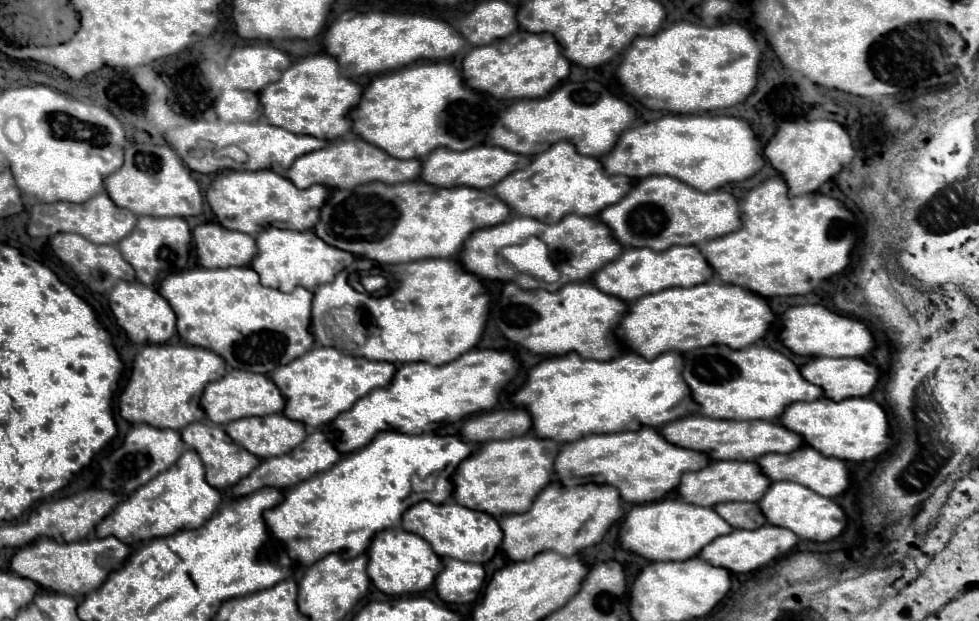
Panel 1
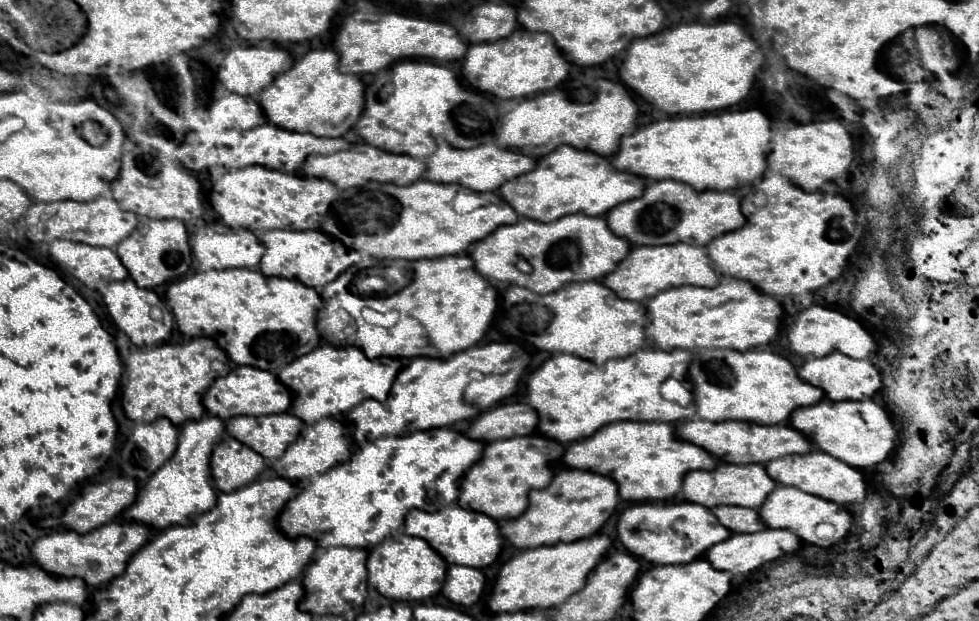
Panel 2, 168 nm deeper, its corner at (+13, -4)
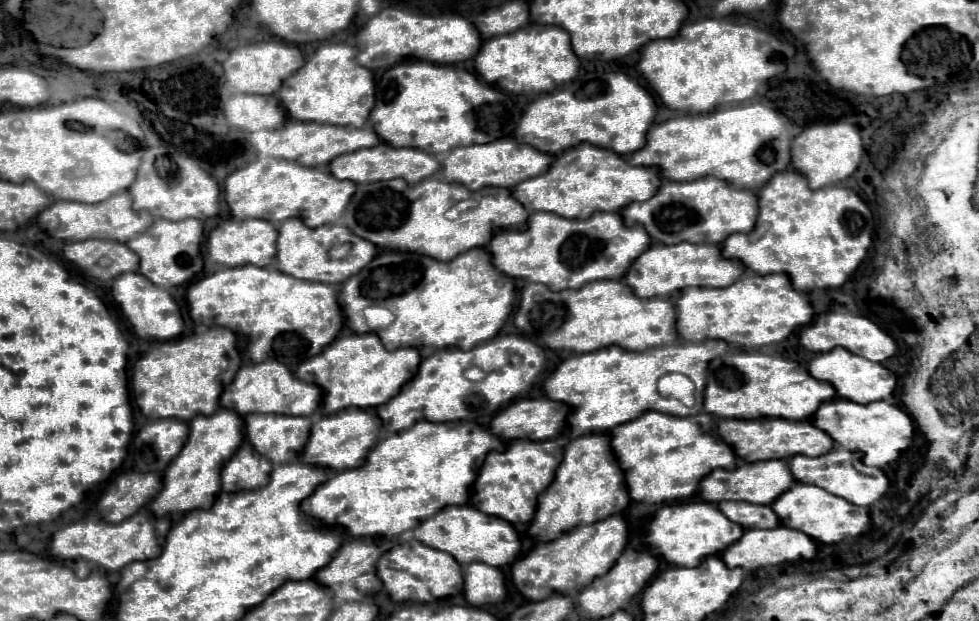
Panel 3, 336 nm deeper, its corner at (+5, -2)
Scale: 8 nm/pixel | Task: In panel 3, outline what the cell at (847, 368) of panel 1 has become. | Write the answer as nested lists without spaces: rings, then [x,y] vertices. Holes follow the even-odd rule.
[[[835,348],[831,352],[825,352],[825,354],[817,356],[817,358],[813,358],[811,364],[809,364],[809,372],[817,380],[831,382],[839,396],[843,396],[847,400],[853,400],[857,404],[889,400],[893,390],[895,390],[895,386],[897,386],[895,376],[883,364],[871,362],[867,358],[861,358],[861,356],[857,356],[857,354],[853,354],[853,352],[845,350],[845,348]]]

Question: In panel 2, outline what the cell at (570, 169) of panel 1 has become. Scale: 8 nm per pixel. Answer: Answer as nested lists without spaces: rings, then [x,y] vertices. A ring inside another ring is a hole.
[[[561,144],[553,152],[543,156],[533,170],[501,184],[499,196],[519,216],[537,222],[549,222],[571,212],[581,212],[585,216],[603,216],[609,208],[625,200],[633,200],[633,196],[639,196],[643,186],[643,178],[613,170],[607,158],[591,152],[581,152],[569,144]]]

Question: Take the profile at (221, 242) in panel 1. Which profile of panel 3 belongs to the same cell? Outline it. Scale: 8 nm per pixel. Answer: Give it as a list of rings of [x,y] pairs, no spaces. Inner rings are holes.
[[[225,220],[211,234],[207,242],[209,256],[213,264],[219,266],[261,266],[261,268],[277,268],[277,236],[279,226],[269,220]]]

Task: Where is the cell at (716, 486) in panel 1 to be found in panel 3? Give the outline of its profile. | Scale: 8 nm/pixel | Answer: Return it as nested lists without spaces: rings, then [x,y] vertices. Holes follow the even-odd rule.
[[[765,460],[765,462],[751,462],[739,464],[735,470],[713,470],[701,482],[701,498],[707,502],[723,502],[723,500],[743,500],[751,504],[773,504],[789,486],[795,484],[795,478],[785,460]]]

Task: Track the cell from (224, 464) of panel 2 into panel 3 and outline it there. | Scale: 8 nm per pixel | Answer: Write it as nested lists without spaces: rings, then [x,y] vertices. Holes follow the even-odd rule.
[[[245,442],[225,466],[221,471],[221,490],[227,493],[261,488],[269,482],[269,474],[273,470],[271,460],[261,456],[249,442]],[[231,472],[237,476],[237,482],[232,485]]]

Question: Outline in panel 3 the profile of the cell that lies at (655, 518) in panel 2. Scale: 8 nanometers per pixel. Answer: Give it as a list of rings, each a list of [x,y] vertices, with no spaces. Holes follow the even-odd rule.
[[[687,502],[659,508],[659,514],[645,526],[645,542],[675,566],[701,566],[705,558],[725,552],[743,536],[743,532],[743,526],[725,518],[717,504]]]

